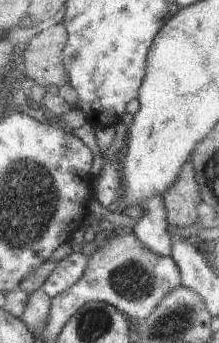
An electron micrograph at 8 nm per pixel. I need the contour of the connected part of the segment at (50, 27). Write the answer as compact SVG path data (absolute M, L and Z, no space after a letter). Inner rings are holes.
M56 22L39 27L38 30L39 33L27 44L22 72L26 77L33 78L36 84L57 90L69 82L69 74L63 65L63 50L67 43L67 32L63 23L57 24Z

